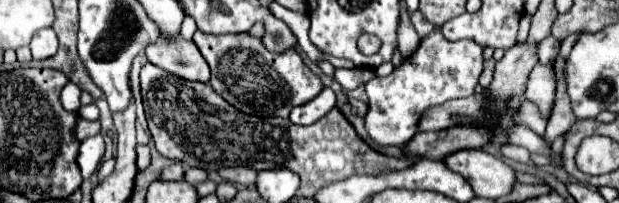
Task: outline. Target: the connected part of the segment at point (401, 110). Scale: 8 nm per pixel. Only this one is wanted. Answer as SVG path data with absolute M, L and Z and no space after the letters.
M435 28L435 32L431 36L427 36L425 40L421 40L419 48L401 62L401 66L397 66L389 76L375 76L373 80L369 80L365 84L367 88L367 96L369 96L369 110L365 114L365 130L371 136L371 140L379 146L403 146L407 144L419 130L419 118L421 114L431 108L431 106L439 106L451 98L465 98L473 94L473 88L477 86L479 74L483 70L483 48L477 46L471 40L457 40L457 42L449 42L441 36L439 28Z

